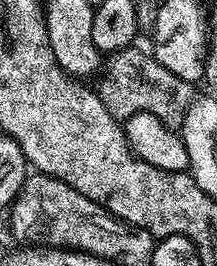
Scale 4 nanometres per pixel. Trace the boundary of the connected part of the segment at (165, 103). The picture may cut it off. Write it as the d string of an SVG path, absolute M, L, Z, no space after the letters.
M139 46L122 48L110 60L105 66L107 77L97 91L111 116L120 122L126 122L133 114L144 112L153 114L153 118L160 120L166 128L182 129L187 111L197 96L191 89L194 88L192 81L169 74L169 70L165 70L150 51L142 52Z

